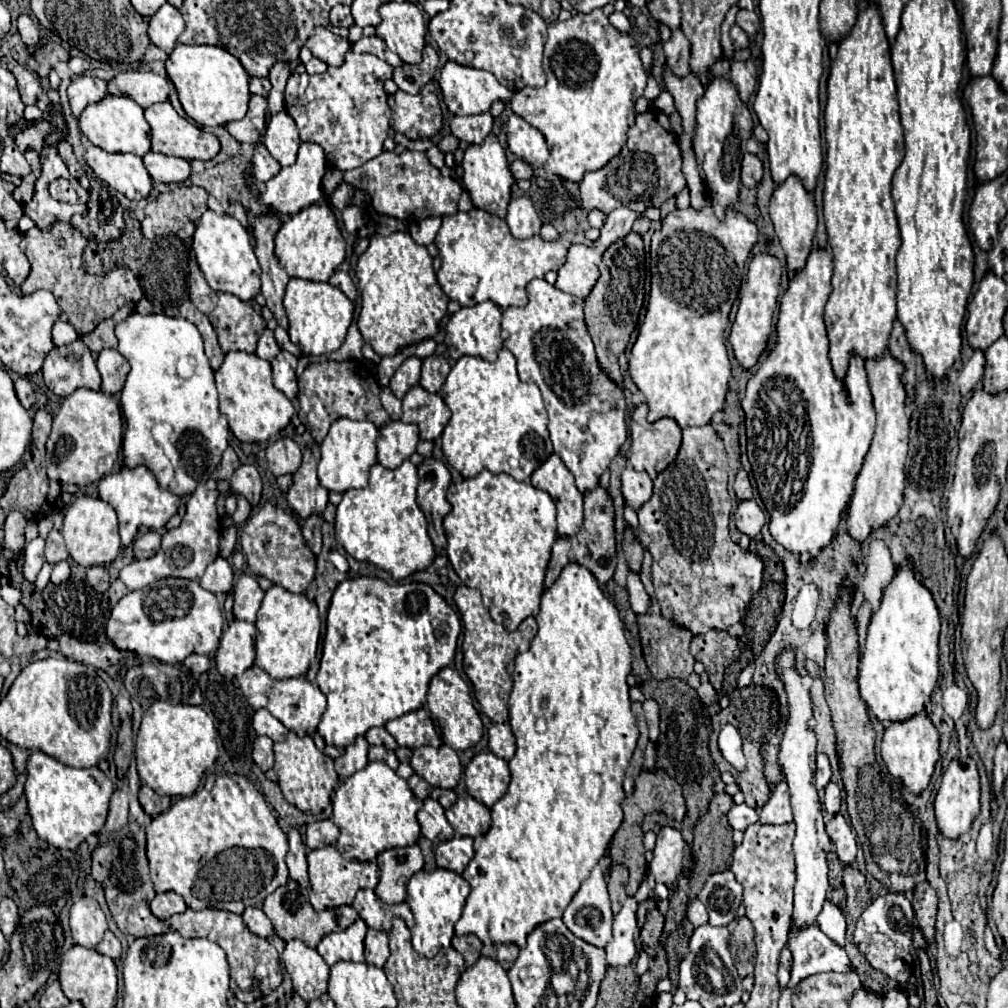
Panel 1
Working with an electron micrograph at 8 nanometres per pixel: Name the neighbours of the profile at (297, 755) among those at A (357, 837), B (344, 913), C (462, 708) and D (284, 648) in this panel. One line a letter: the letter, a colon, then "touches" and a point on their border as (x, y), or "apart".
A: touches (332, 794)
B: apart
C: apart
D: apart

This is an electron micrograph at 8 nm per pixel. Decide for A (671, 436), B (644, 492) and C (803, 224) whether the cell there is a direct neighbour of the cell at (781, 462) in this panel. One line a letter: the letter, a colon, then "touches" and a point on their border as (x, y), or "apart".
A: apart
B: apart
C: touches (805, 261)

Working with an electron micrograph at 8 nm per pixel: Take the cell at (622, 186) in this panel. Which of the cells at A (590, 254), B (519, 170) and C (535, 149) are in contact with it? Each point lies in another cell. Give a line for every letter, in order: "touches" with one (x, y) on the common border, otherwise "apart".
A: apart
B: apart
C: apart

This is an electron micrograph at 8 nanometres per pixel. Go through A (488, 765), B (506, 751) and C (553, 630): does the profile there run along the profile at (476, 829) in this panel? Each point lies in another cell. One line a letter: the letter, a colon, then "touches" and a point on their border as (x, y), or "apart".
A: touches (478, 800)
B: apart
C: touches (489, 827)

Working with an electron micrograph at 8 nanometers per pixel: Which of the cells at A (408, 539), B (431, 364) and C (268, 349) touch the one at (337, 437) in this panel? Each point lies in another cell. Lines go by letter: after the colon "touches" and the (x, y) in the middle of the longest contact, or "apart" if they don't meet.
A: touches (363, 487)
B: apart
C: apart

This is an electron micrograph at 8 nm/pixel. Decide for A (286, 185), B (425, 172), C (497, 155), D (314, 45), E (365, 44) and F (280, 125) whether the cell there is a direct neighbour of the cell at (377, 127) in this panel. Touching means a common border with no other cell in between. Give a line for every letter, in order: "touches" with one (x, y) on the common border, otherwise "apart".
A: touches (319, 146)
B: touches (365, 163)
C: apart
D: touches (343, 60)
E: touches (375, 56)
F: touches (294, 123)

